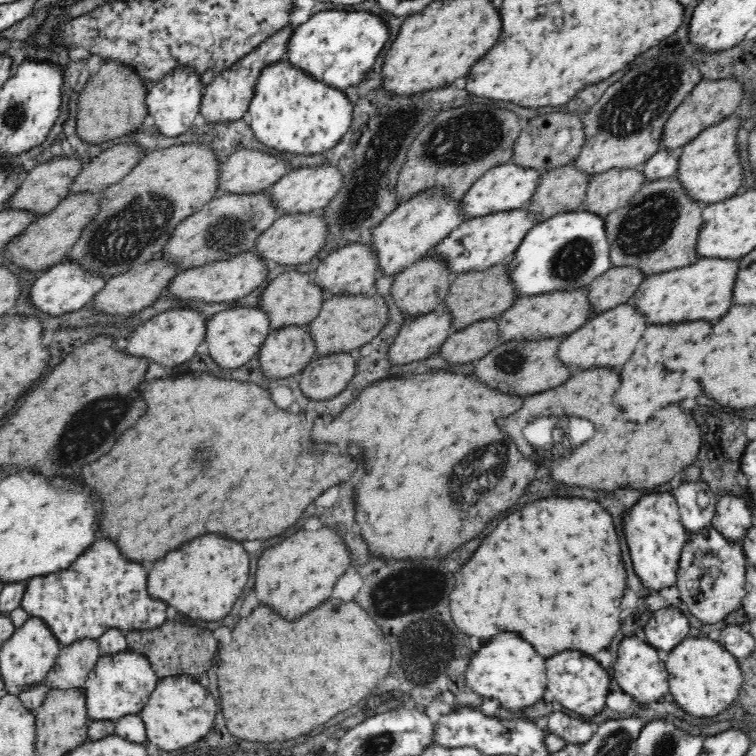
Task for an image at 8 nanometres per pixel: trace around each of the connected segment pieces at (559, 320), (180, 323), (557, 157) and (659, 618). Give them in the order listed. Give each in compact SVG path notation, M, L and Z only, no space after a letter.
M576 286L568 290L550 290L536 296L520 296L515 304L498 316L500 341L527 338L542 340L576 332L594 316L589 299L588 286Z
M175 308L165 310L162 314L155 315L154 318L150 318L148 322L144 322L142 326L138 326L134 330L134 334L128 340L126 352L132 356L150 358L150 360L160 362L168 368L174 368L178 364L188 362L196 354L196 348L206 340L207 322L208 318L199 309Z
M568 110L536 115L530 118L527 126L519 132L511 162L523 168L542 171L559 168L574 162L584 143L585 128L582 114Z
M662 608L648 616L644 632L646 642L650 646L654 646L656 650L670 652L686 634L690 634L690 624L678 608Z

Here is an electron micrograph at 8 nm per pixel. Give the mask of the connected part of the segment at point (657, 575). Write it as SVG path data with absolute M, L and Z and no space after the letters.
M666 492L642 496L632 510L630 520L626 520L624 532L630 546L630 554L634 558L634 570L640 576L642 584L646 584L646 588L651 592L664 586L675 585L680 552L690 536L681 522L675 496Z

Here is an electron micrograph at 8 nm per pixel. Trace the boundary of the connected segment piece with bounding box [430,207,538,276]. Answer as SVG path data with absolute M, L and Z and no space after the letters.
M524 207L467 218L450 235L442 239L430 254L443 258L447 262L447 268L452 272L452 276L460 274L460 272L486 270L494 264L510 259L520 246L521 240L537 224L538 222L531 216L531 212Z

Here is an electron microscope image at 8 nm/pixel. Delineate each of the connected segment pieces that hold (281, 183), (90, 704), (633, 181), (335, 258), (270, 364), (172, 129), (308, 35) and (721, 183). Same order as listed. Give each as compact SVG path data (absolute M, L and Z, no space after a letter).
M323 164L294 168L269 187L268 191L273 201L277 204L277 208L280 208L281 214L317 212L331 203L342 185L342 171L338 167L334 167L334 165Z
M127 649L116 654L102 654L82 682L88 716L116 721L122 716L139 713L144 708L140 704L148 700L158 680L150 661L140 652Z
M614 168L591 175L581 208L605 218L617 208L628 204L646 182L642 168Z
M348 243L324 258L318 264L318 268L314 268L313 273L313 280L320 285L327 296L371 293L380 274L377 252L372 248L371 243Z
M307 326L273 329L259 350L261 371L268 378L286 378L303 371L318 356Z
M188 65L175 67L162 80L150 84L146 96L148 112L154 116L155 125L163 135L178 136L192 126L200 110L204 86L201 73Z
M335 9L319 11L294 29L288 46L288 61L314 78L348 92L364 80L385 47L384 42L389 40L388 25L374 13Z
M726 118L705 128L696 138L679 149L680 167L675 177L684 185L690 198L700 200L706 205L720 202L736 194L736 190L744 184L744 172L736 148L738 128L740 118Z

